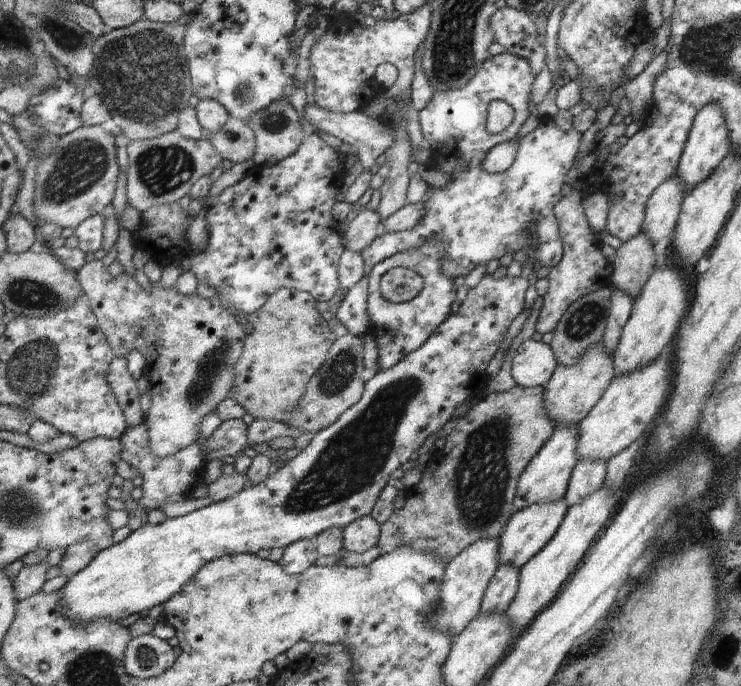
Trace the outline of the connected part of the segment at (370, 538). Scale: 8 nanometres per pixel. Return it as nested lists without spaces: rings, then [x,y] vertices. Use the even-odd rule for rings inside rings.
[[[363,516],[348,524],[344,532],[344,549],[353,553],[364,553],[378,546],[381,524],[373,516]]]

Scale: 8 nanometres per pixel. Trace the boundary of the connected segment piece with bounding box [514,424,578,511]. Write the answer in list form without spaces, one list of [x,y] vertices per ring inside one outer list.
[[[554,426],[554,432],[551,440],[543,446],[527,470],[523,472],[522,478],[518,482],[518,495],[515,497],[515,507],[517,510],[531,508],[535,504],[551,504],[564,498],[566,487],[569,486],[569,478],[574,470],[575,463],[578,462],[578,456],[575,454],[575,444],[577,444],[577,428],[573,426]]]

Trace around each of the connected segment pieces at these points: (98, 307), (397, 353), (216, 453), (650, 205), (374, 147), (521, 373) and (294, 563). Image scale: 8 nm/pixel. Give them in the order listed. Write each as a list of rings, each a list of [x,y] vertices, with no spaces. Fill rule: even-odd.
[[[100,260],[87,263],[78,270],[79,282],[83,292],[89,297],[91,310],[98,317],[116,357],[124,357],[139,350],[147,359],[146,373],[150,375],[151,406],[144,422],[149,430],[151,450],[157,458],[167,458],[193,446],[200,436],[199,424],[203,418],[231,396],[235,388],[235,366],[239,364],[246,343],[246,328],[235,320],[235,316],[221,304],[217,296],[201,298],[196,292],[193,296],[183,296],[179,288],[163,288],[153,282],[151,292],[146,292],[137,284],[135,278],[123,272],[117,278],[102,265]]]
[[[429,240],[419,248],[404,250],[373,267],[369,280],[369,316],[371,316],[371,335],[378,347],[379,370],[393,368],[413,351],[419,350],[438,330],[439,326],[451,316],[453,302],[457,298],[457,285],[460,281],[451,280],[443,274],[443,260],[447,258],[447,246],[439,240]],[[403,267],[421,274],[424,287],[421,294],[404,303],[387,300],[381,292],[383,276],[392,268]]]
[[[242,419],[222,421],[206,439],[207,458],[220,459],[240,455],[249,443],[248,425]]]
[[[673,174],[669,180],[659,184],[646,200],[639,232],[644,232],[652,245],[661,238],[672,238],[684,191],[685,186]]]
[[[317,103],[304,106],[305,114],[312,124],[315,124],[318,130],[329,133],[343,142],[355,146],[357,157],[359,158],[364,170],[371,170],[375,164],[378,164],[379,157],[384,155],[395,142],[395,130],[393,127],[386,125],[379,119],[372,119],[361,111],[354,113],[335,114],[329,110],[319,108]]]
[[[527,339],[512,358],[512,375],[519,386],[539,388],[551,380],[557,365],[550,345]]]
[[[301,539],[284,550],[279,562],[291,576],[295,576],[313,567],[319,555],[316,543]]]

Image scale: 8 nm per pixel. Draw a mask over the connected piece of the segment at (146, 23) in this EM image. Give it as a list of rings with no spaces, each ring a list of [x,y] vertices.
[[[143,18],[141,22],[135,23],[130,27],[112,30],[110,33],[101,36],[95,43],[95,66],[93,67],[93,72],[91,72],[91,80],[89,80],[92,94],[99,96],[99,98],[103,100],[109,109],[112,120],[130,139],[149,140],[152,138],[159,138],[163,136],[163,134],[169,134],[169,132],[177,131],[177,128],[179,128],[179,114],[189,108],[189,98],[194,94],[189,59],[187,58],[184,47],[185,40],[183,36],[185,32],[186,25],[178,23],[153,23],[152,20]]]

